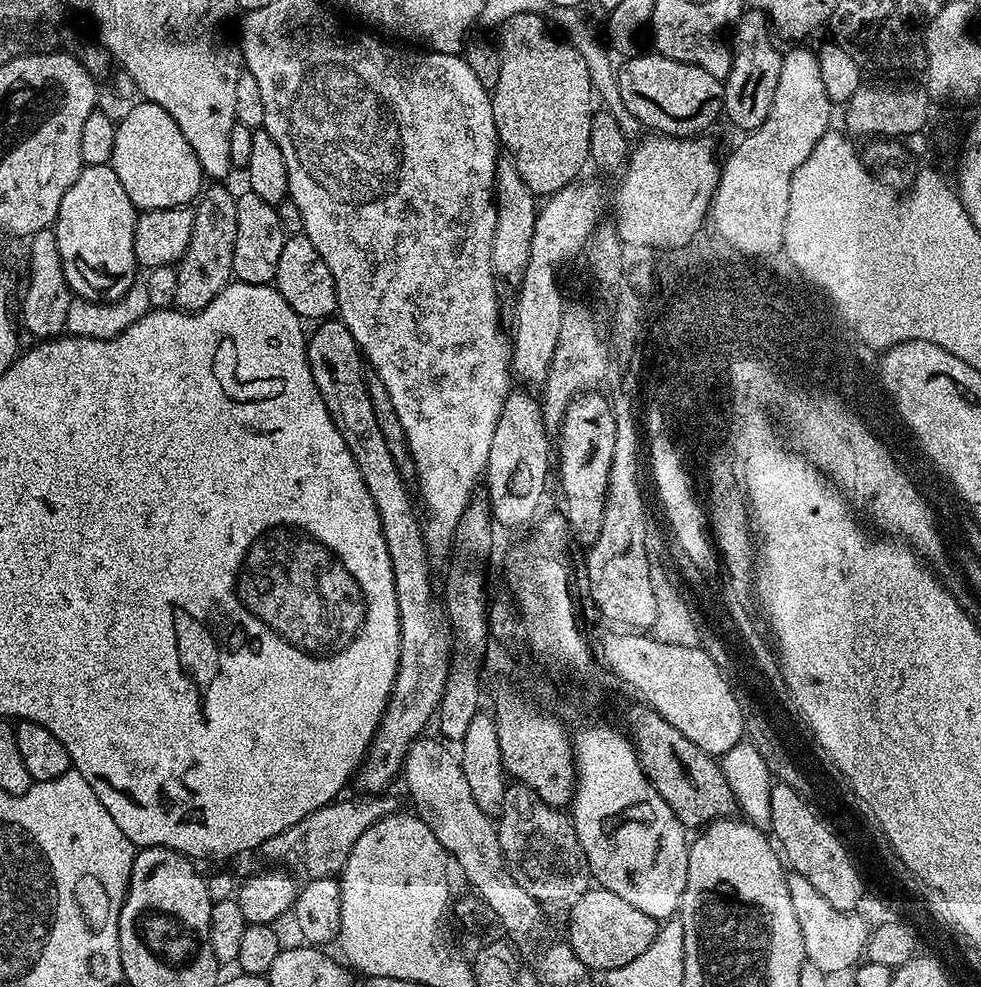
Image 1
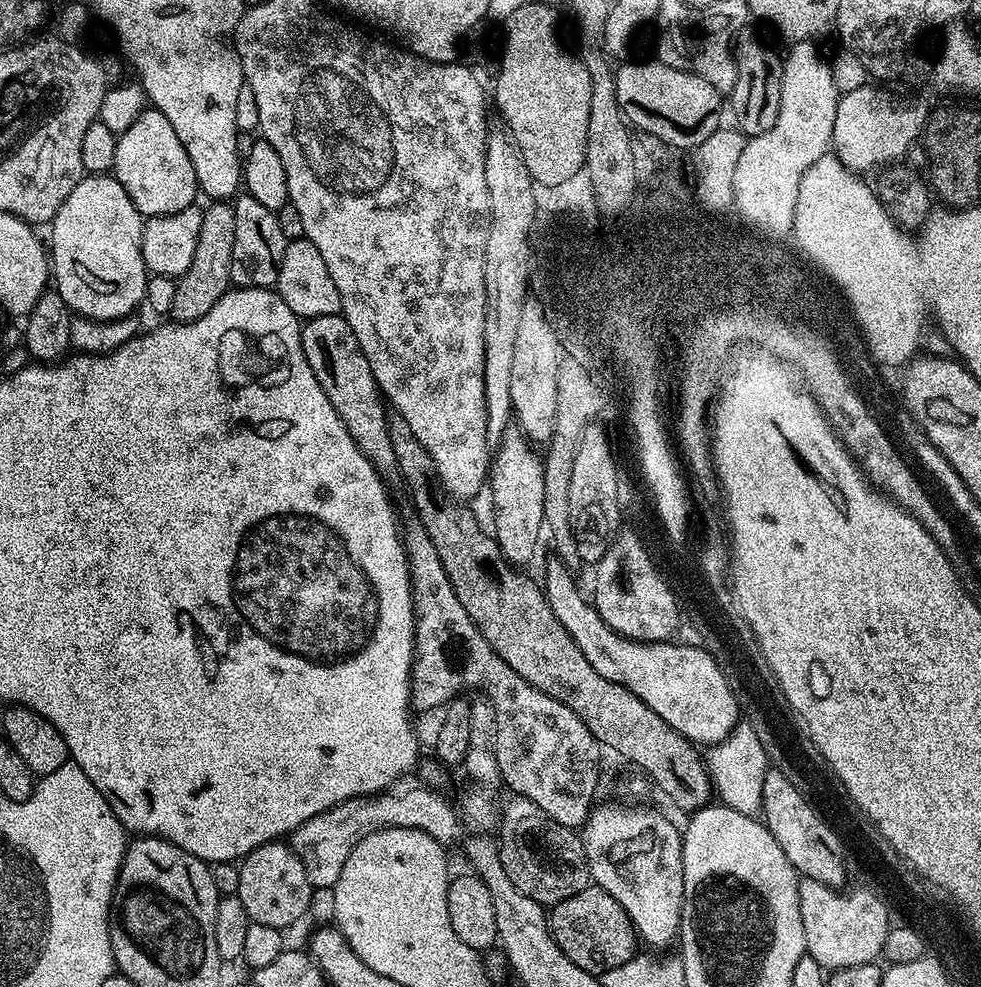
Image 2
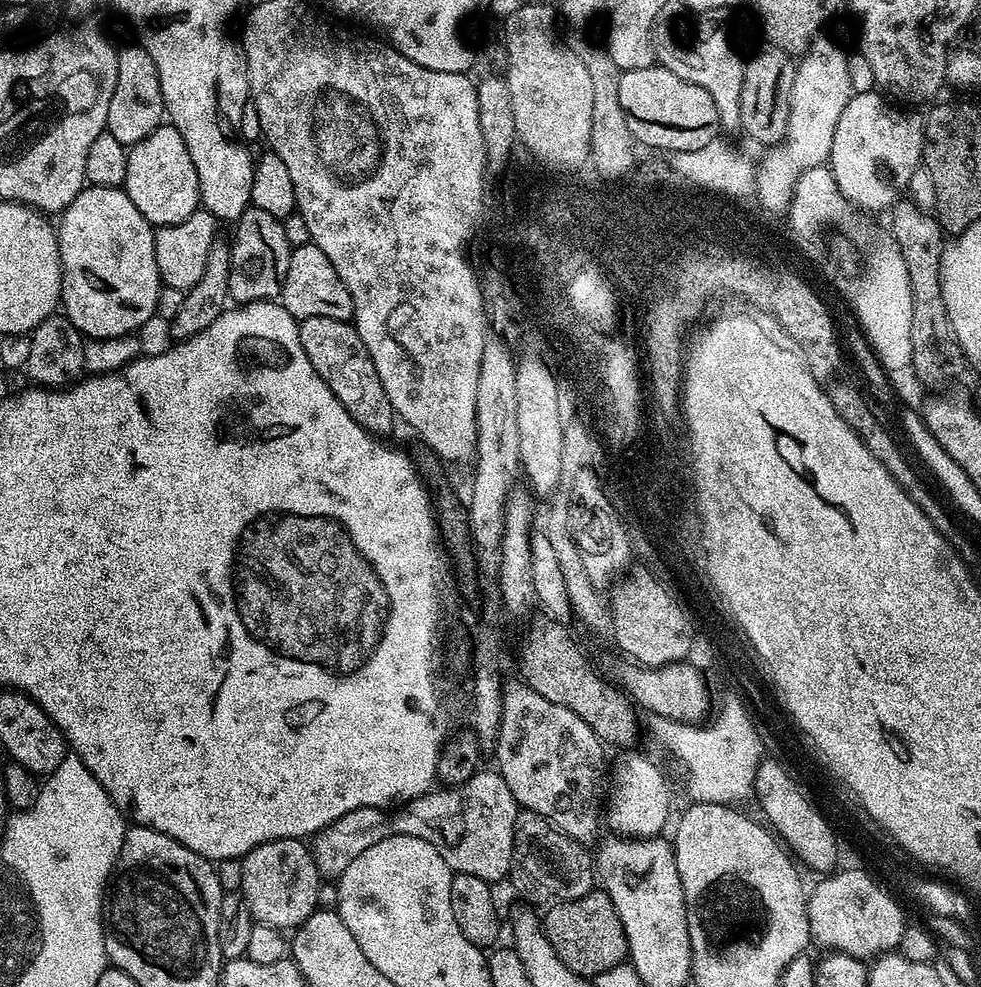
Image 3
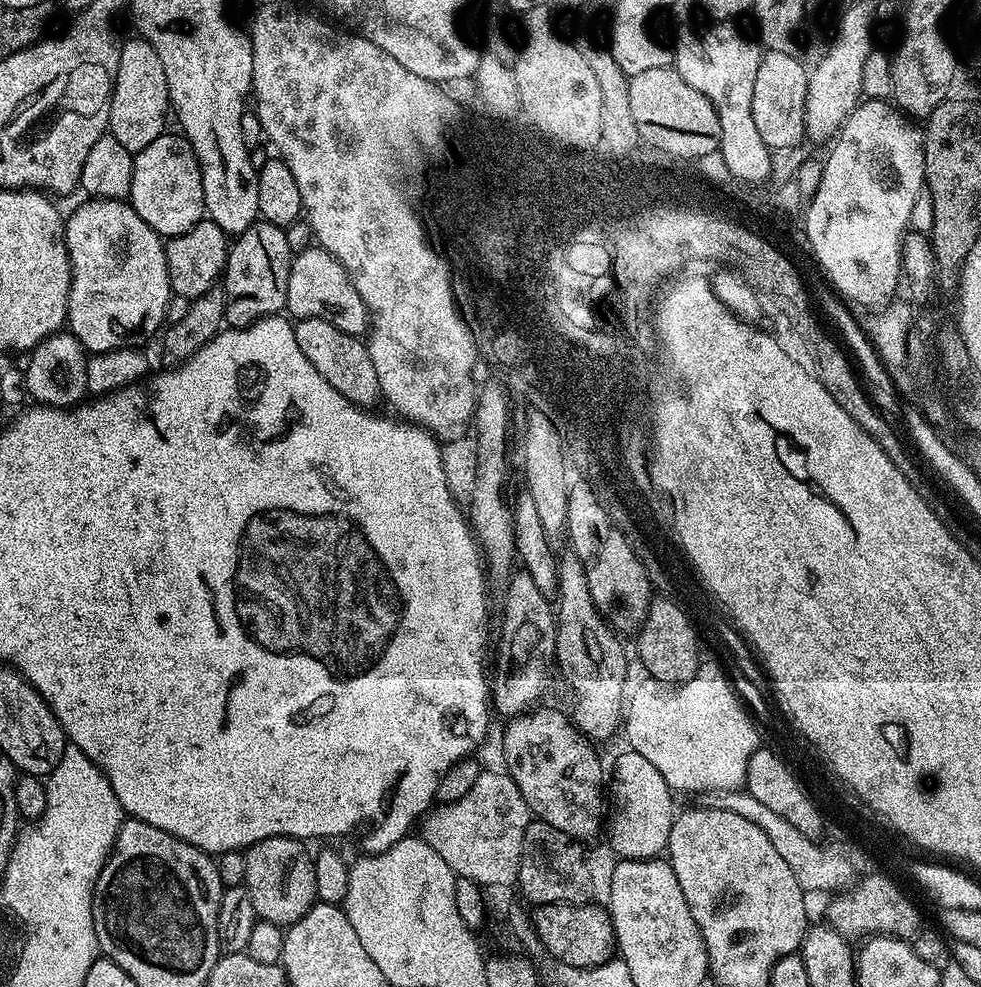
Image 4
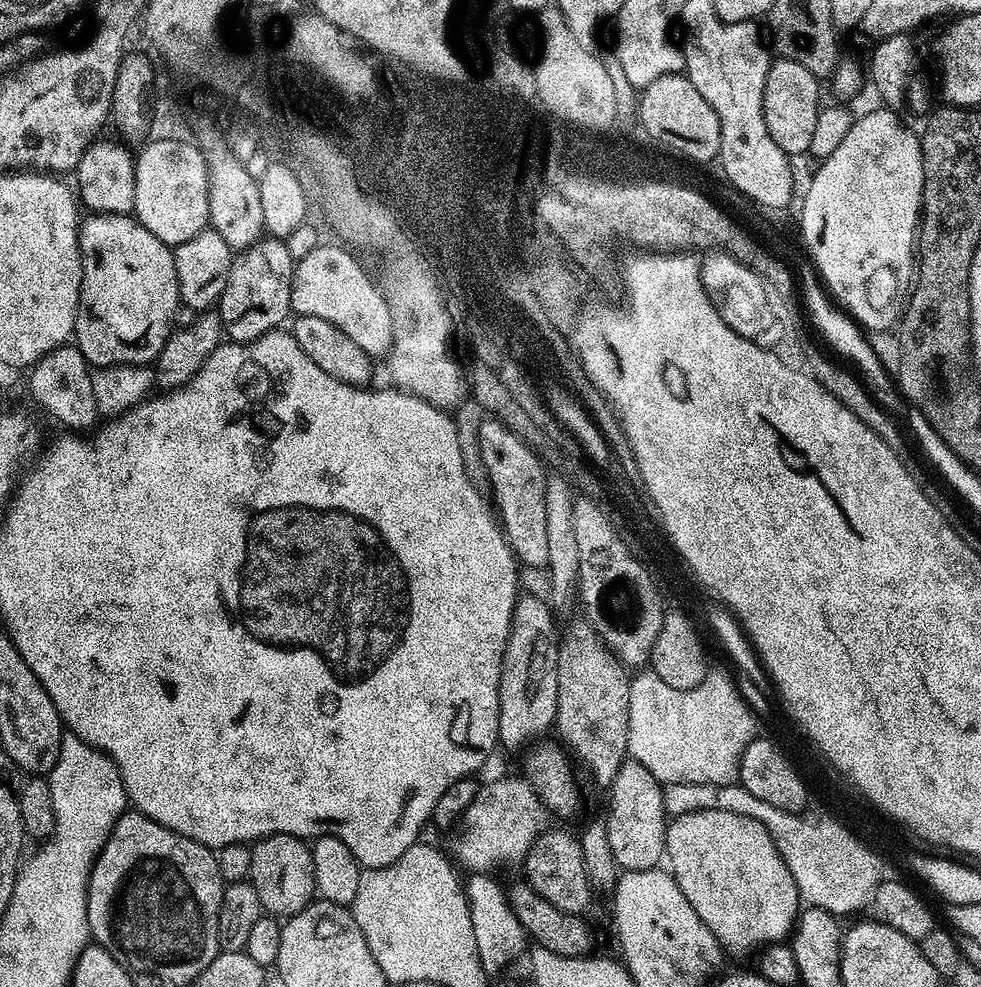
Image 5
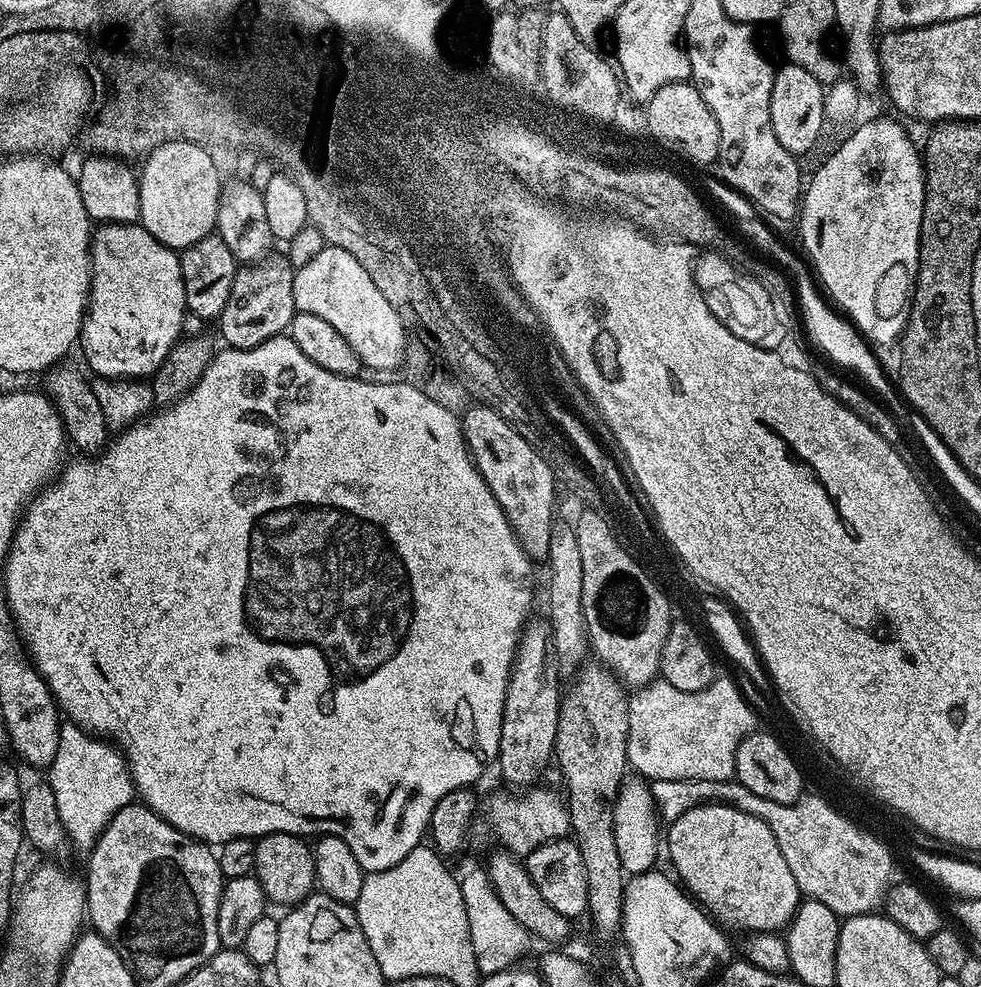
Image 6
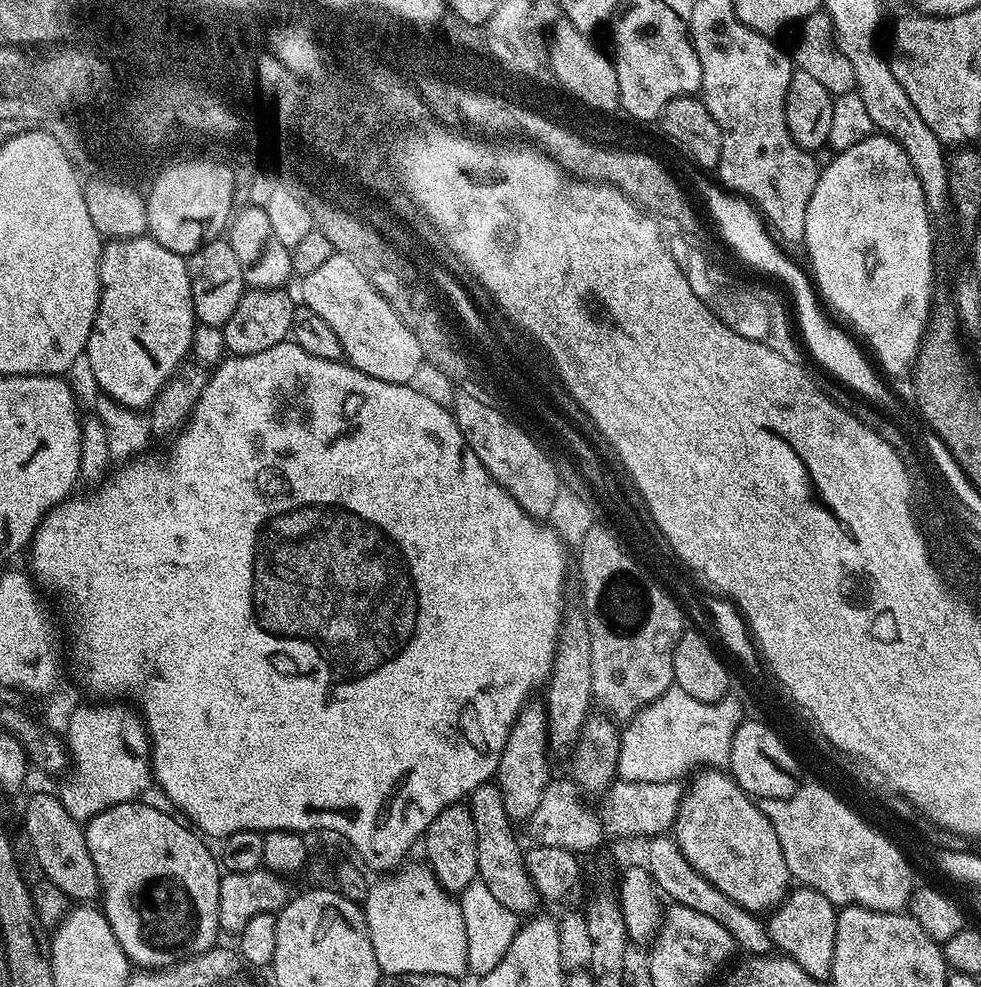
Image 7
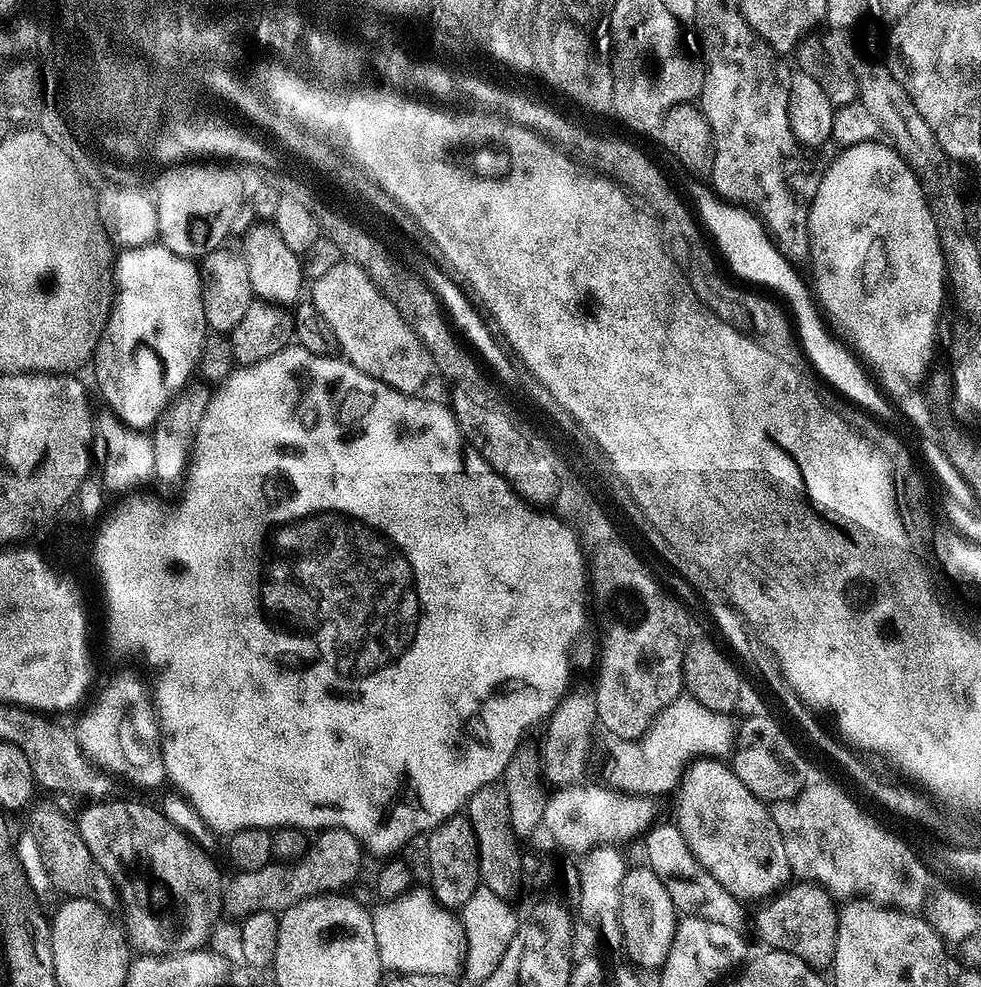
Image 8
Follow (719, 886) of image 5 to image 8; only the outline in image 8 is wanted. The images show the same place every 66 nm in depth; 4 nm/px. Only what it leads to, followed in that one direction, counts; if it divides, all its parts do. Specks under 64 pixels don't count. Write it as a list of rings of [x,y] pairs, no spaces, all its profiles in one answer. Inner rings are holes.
[[[693,759],[683,769],[674,797],[674,823],[686,838],[686,846],[731,896],[768,898],[789,883],[792,868],[769,805],[746,790],[723,759]]]

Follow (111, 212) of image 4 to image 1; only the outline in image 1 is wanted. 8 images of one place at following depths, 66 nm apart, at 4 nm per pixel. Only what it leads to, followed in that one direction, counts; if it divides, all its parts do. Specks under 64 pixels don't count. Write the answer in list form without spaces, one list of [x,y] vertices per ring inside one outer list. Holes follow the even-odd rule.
[[[111,163],[81,167],[74,186],[66,190],[66,198],[58,206],[54,225],[62,270],[73,294],[86,300],[113,301],[130,291],[134,283],[132,271],[138,268],[134,254],[137,215]]]

